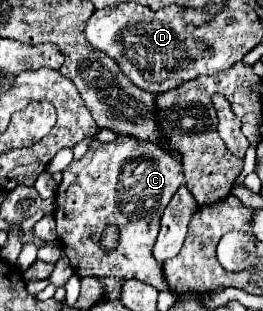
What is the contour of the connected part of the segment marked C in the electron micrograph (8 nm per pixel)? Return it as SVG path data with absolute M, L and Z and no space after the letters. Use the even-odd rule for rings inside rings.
M117 135L111 143L93 139L85 157L71 161L63 169L63 181L57 187L57 209L53 217L73 271L81 277L139 279L157 291L167 291L169 285L159 261L153 257L153 245L163 209L179 185L183 185L179 157L163 147L159 149L157 143L127 135ZM109 225L117 227L119 241L115 249L105 251L101 237Z

